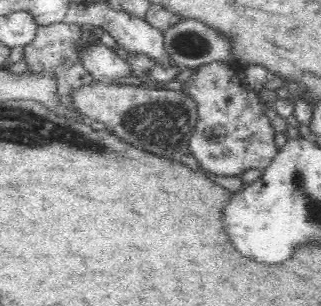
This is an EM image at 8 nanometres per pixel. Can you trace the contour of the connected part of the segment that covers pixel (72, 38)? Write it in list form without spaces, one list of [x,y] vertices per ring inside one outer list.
[[[54,23],[52,25],[40,26],[37,30],[37,37],[30,45],[24,46],[24,57],[22,62],[26,62],[25,73],[28,76],[52,76],[56,82],[58,90],[57,101],[61,107],[67,107],[69,113],[76,113],[74,95],[87,86],[94,83],[91,73],[83,65],[83,55],[81,55],[81,42],[85,38],[82,29],[78,24]]]

